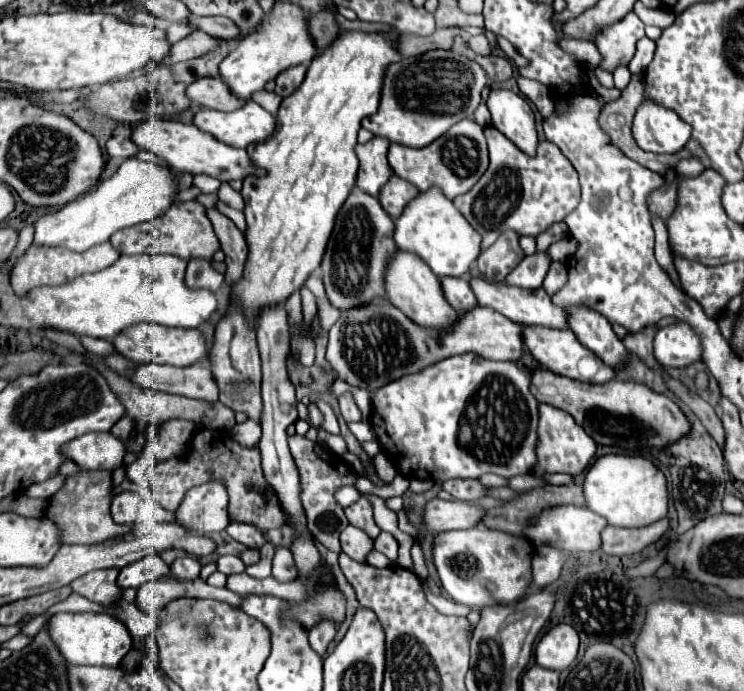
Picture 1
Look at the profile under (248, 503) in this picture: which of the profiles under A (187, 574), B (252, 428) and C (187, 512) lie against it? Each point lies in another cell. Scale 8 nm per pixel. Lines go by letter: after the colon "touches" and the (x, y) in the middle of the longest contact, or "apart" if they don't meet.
A: apart
B: touches (239, 443)
C: touches (205, 483)

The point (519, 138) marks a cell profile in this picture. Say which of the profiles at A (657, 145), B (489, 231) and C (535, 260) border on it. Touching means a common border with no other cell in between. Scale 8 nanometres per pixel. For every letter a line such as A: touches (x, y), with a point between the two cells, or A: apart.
A: apart
B: touches (513, 142)
C: apart

